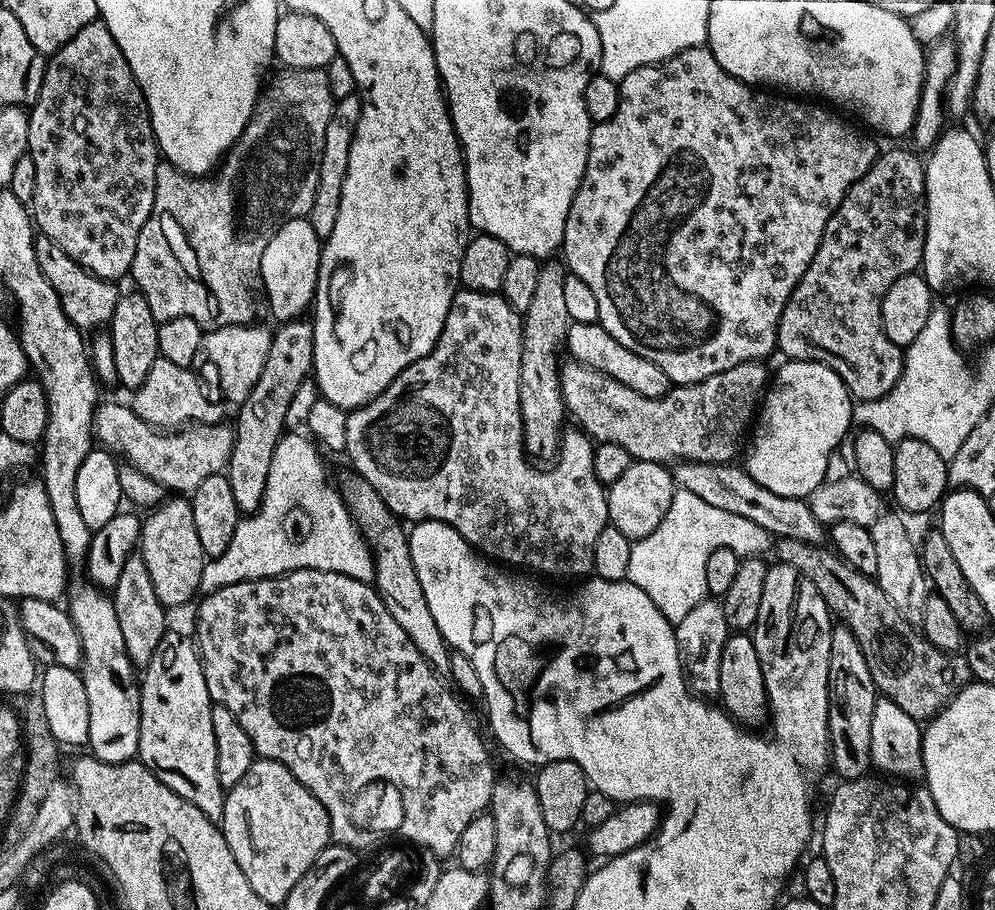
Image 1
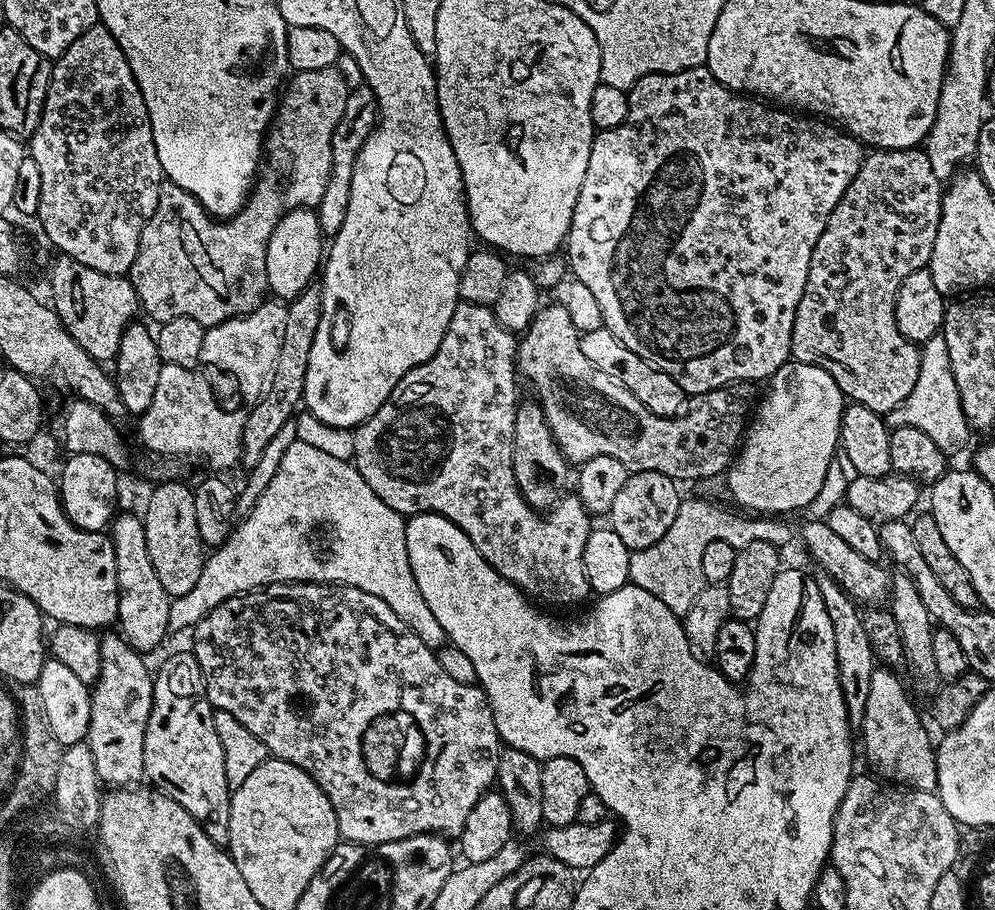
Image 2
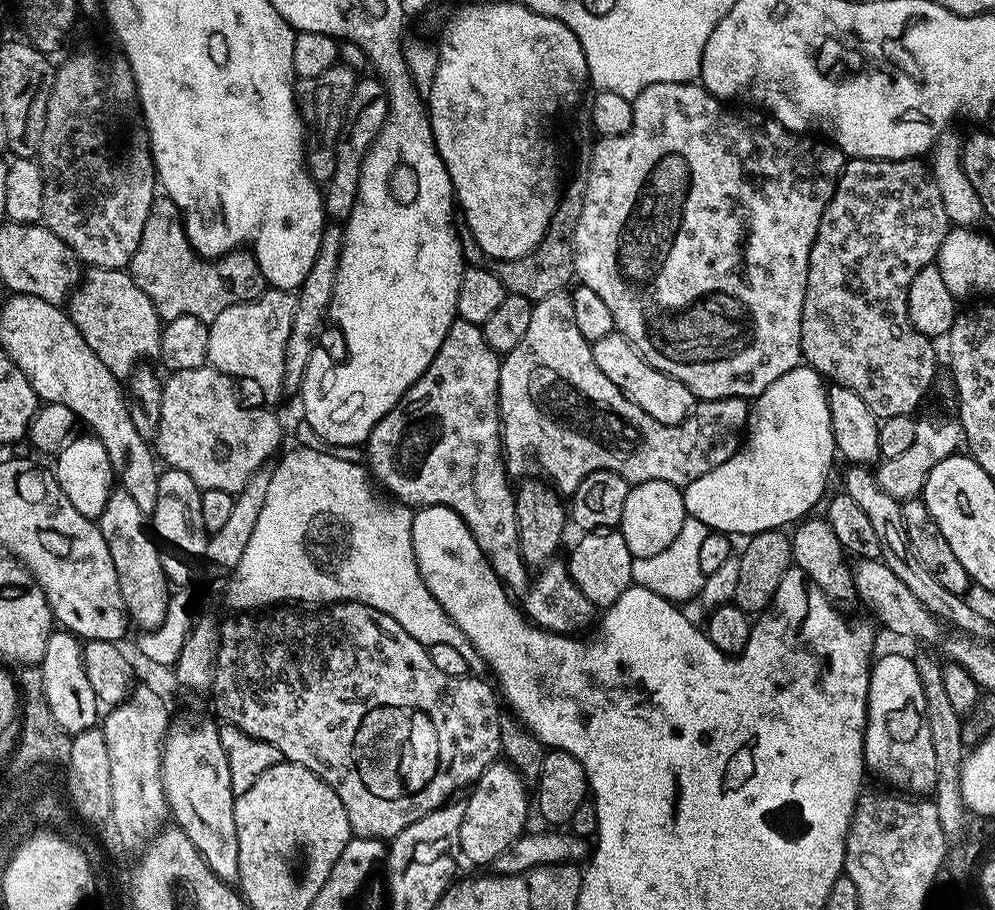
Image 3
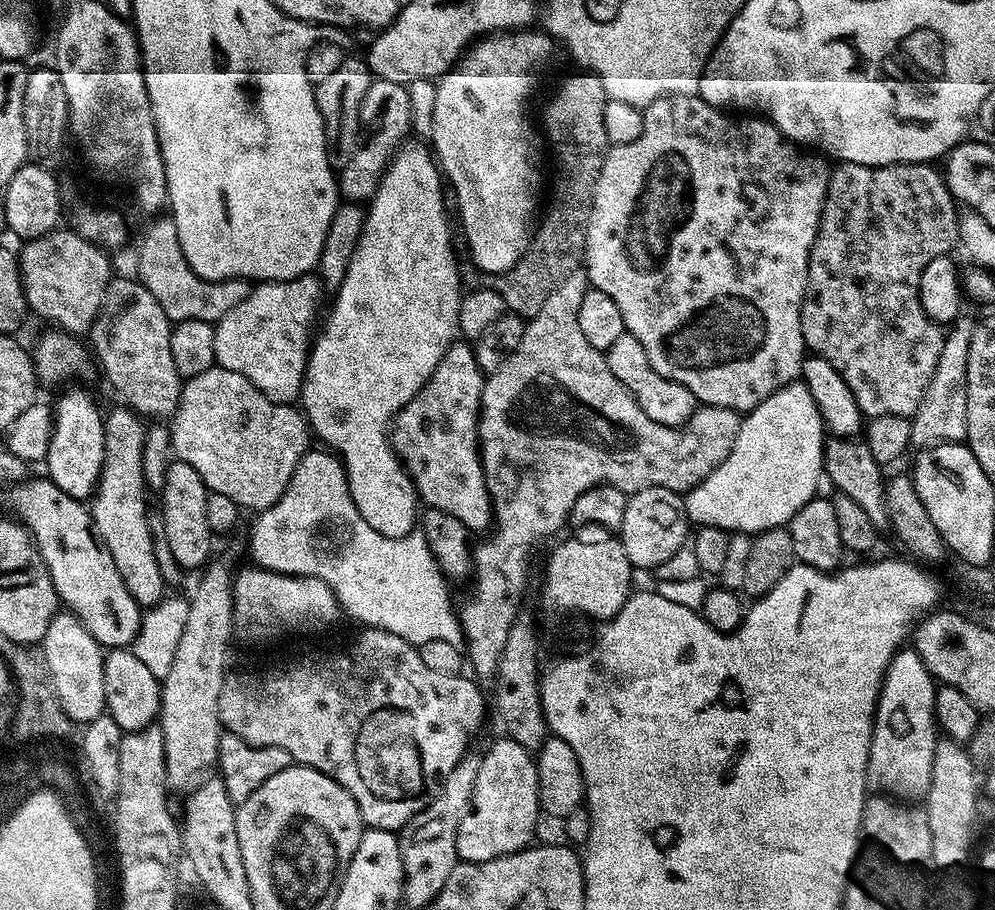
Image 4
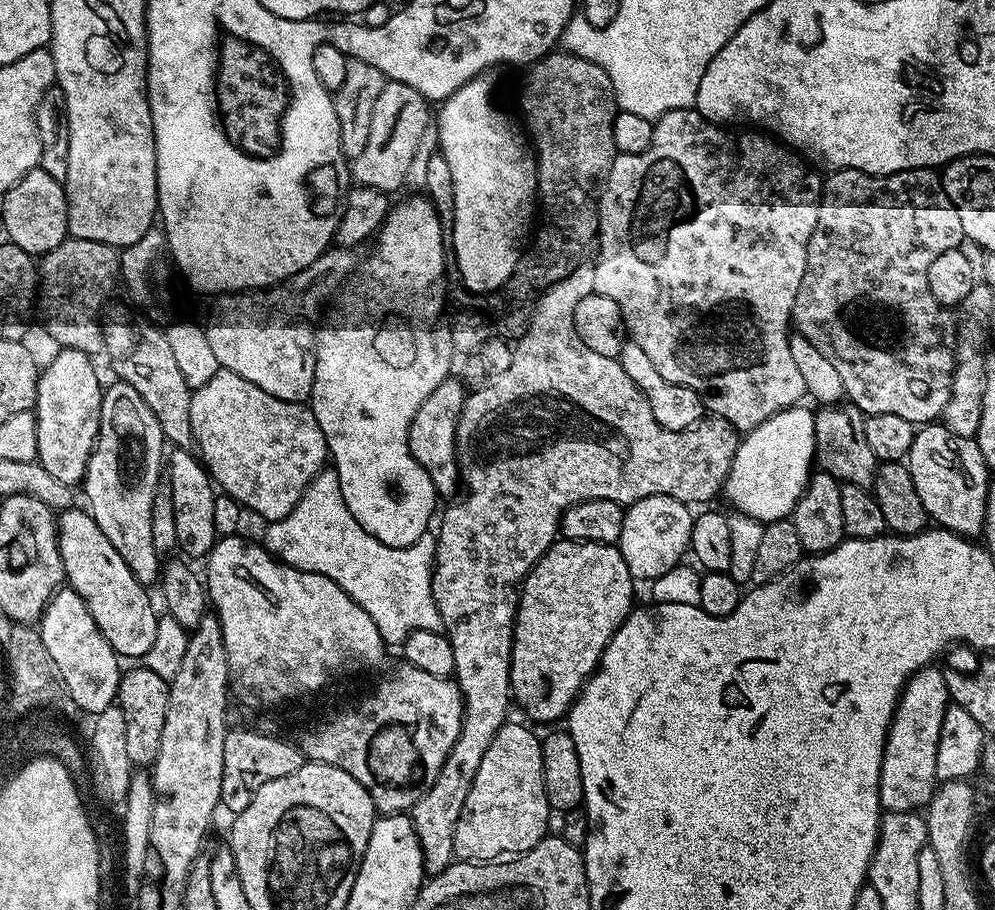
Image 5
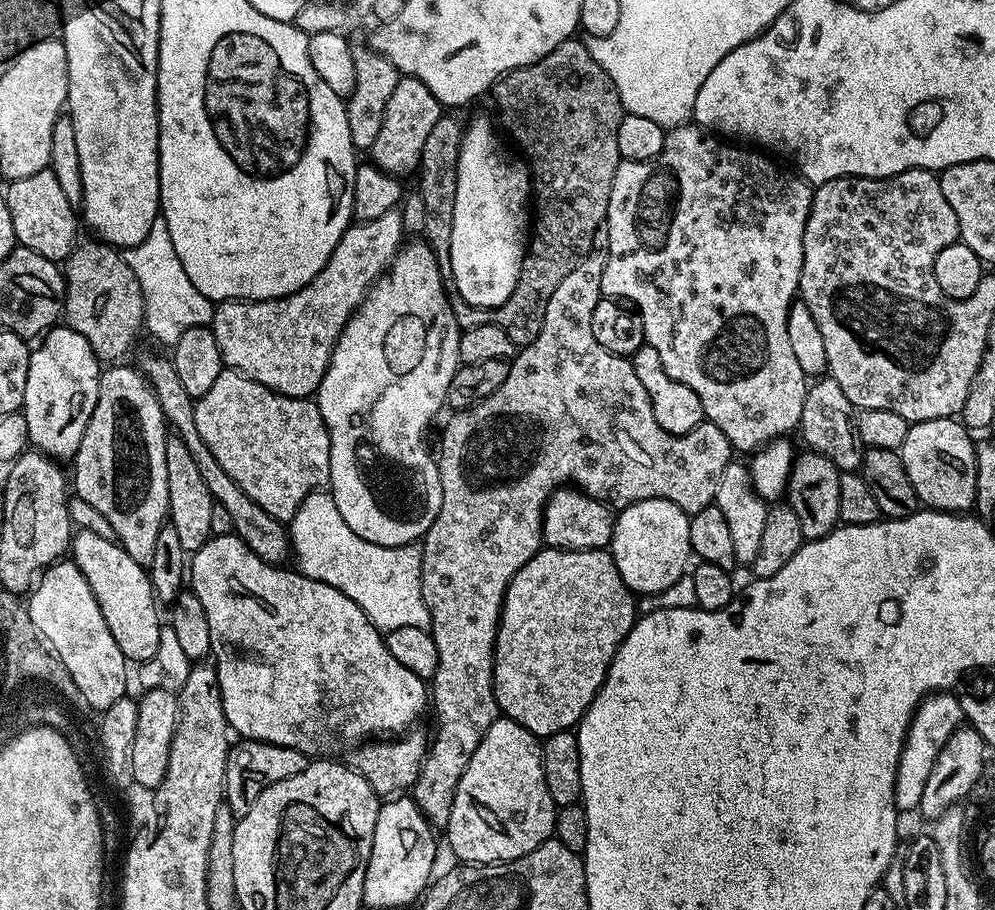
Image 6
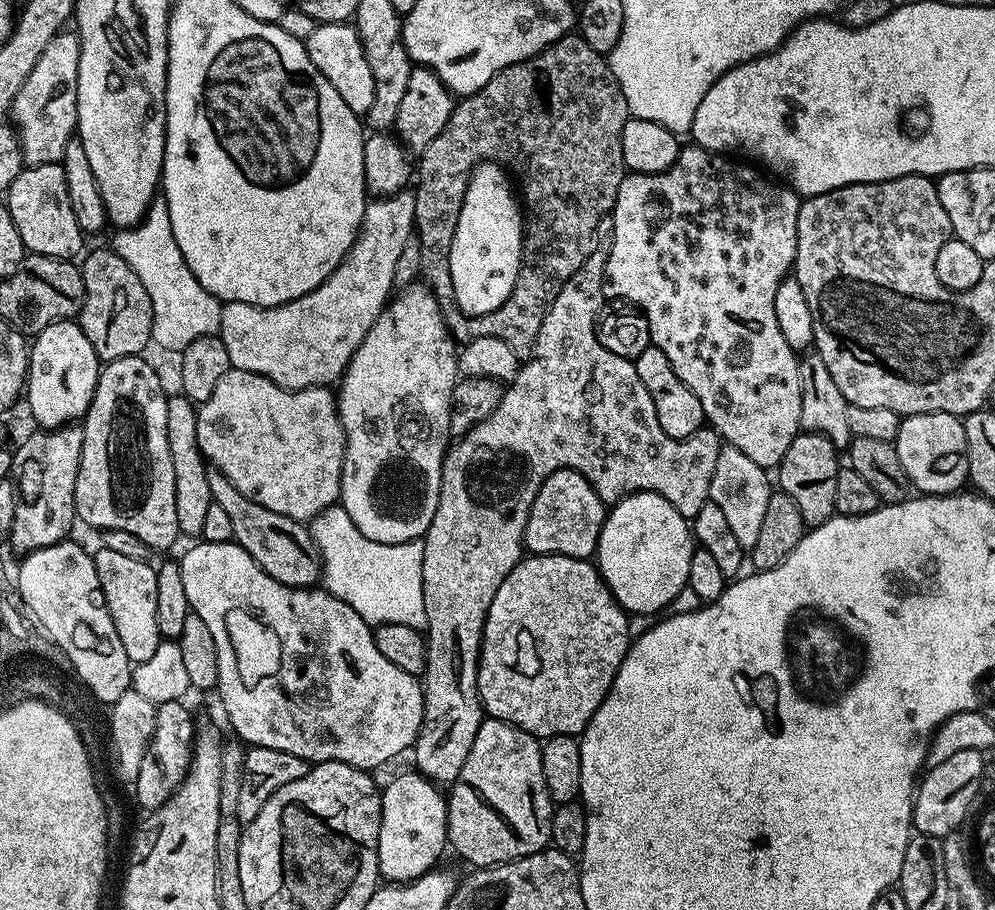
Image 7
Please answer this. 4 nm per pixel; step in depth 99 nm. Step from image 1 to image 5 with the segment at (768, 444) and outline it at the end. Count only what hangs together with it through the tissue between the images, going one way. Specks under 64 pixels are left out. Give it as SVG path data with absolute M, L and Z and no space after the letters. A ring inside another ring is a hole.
M804 407L782 410L743 433L722 489L723 499L728 499L735 511L761 522L791 517L814 471L816 458L814 412Z

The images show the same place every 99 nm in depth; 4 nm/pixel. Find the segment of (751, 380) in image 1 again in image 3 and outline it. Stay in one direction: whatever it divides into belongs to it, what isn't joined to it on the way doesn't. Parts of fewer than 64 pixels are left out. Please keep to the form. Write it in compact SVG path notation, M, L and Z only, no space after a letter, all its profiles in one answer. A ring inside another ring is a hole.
M567 291L555 292L550 294L550 298L542 298L533 303L530 327L526 329L522 342L518 342L518 346L514 346L514 350L506 353L500 361L498 402L500 403L500 438L504 446L504 462L509 477L524 476L528 472L528 464L537 464L540 467L541 474L548 476L547 483L560 494L576 492L578 482L582 482L582 478L586 478L586 474L590 474L594 470L610 470L622 478L626 478L629 485L641 484L647 480L661 480L677 486L694 482L694 478L702 478L702 474L710 474L710 470L722 466L722 462L726 462L737 452L748 427L750 415L749 401L743 396L731 396L721 400L699 401L696 407L692 409L692 413L681 424L658 422L643 403L626 398L626 394L622 394L622 390L618 390L618 386L614 382L610 382L610 378L606 378L606 374L602 374L602 370L598 370L598 362L594 362L590 341L582 338L582 334L578 334L578 325L574 322L574 302Z

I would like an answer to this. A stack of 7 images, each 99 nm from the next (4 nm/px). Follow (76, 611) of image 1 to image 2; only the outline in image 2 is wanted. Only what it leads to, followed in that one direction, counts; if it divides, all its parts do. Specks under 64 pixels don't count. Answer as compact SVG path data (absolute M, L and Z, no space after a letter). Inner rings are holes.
M119 634L100 636L100 653L102 654L102 670L100 678L91 685L92 705L90 706L90 726L86 743L94 754L94 764L101 781L108 786L132 786L136 779L144 776L144 743L146 742L146 722L150 718L152 705L153 673L148 672L148 664L143 655L128 645L127 640Z

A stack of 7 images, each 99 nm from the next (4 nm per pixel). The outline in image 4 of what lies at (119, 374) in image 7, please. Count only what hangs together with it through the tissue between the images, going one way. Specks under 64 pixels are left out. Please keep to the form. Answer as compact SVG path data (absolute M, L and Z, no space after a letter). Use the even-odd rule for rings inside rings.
M119 407L104 416L104 465L90 500L90 511L95 535L110 558L114 558L114 566L118 566L118 574L122 574L126 590L130 590L137 604L151 606L164 599L166 585L158 570L157 559L154 558L154 547L147 525L150 506L144 502L146 489L142 474L142 452L146 424L131 408Z

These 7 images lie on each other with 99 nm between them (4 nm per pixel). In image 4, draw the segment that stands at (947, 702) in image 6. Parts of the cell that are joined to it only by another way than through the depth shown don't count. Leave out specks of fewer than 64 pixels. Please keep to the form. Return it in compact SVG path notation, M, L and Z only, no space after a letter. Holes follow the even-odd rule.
M904 646L896 653L884 675L879 702L876 704L875 722L872 727L870 754L867 758L867 786L869 793L883 794L904 802L916 802L928 792L924 784L930 786L933 772L920 772L924 768L924 760L928 760L928 752L934 752L938 739L935 723L937 683L929 671L926 662L916 653L915 647ZM884 732L900 732L900 736L884 736Z

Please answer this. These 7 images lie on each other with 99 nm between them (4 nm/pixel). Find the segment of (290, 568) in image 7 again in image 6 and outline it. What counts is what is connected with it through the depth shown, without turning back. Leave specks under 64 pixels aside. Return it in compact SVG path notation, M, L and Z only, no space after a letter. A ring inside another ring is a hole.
M167 355L144 356L138 361L138 367L144 373L148 385L152 387L162 406L162 414L167 427L175 435L180 436L182 442L186 442L190 455L194 457L194 462L202 474L202 482L206 482L206 490L210 490L215 503L225 507L226 511L230 513L233 533L240 537L243 544L250 546L250 550L254 554L258 554L258 558L262 558L268 564L283 565L287 561L284 559L289 559L290 556L287 527L270 514L266 514L266 510L262 510L262 506L258 506L258 502L254 502L254 498L247 496L242 490L242 486L238 486L238 482L234 482L234 478L230 478L230 474L226 474L226 470L222 470L218 458L214 458L214 453L210 451L210 446L206 446L206 442L202 442L202 434L198 434L198 426L194 422L194 410L196 409L194 398L190 394L186 394L186 390L182 390L182 381L178 379L178 370L174 370L171 359Z

